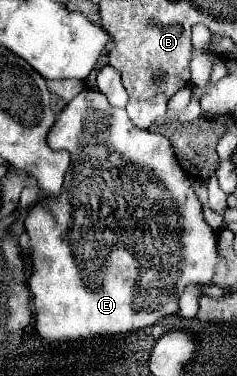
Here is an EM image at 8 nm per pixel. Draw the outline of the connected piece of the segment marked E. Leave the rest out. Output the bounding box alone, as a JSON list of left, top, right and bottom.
[26,88,218,342]

